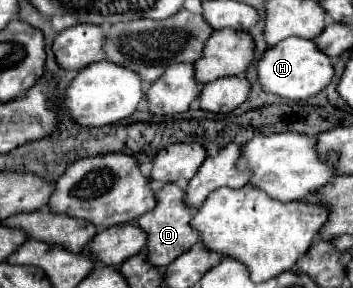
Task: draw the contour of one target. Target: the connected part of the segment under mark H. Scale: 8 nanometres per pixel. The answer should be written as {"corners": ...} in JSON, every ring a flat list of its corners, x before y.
{"corners":[[286,38,276,46,270,46,258,60,258,82,264,92,288,98,288,100,308,100,324,90,334,76,332,60,322,54,312,40]]}

